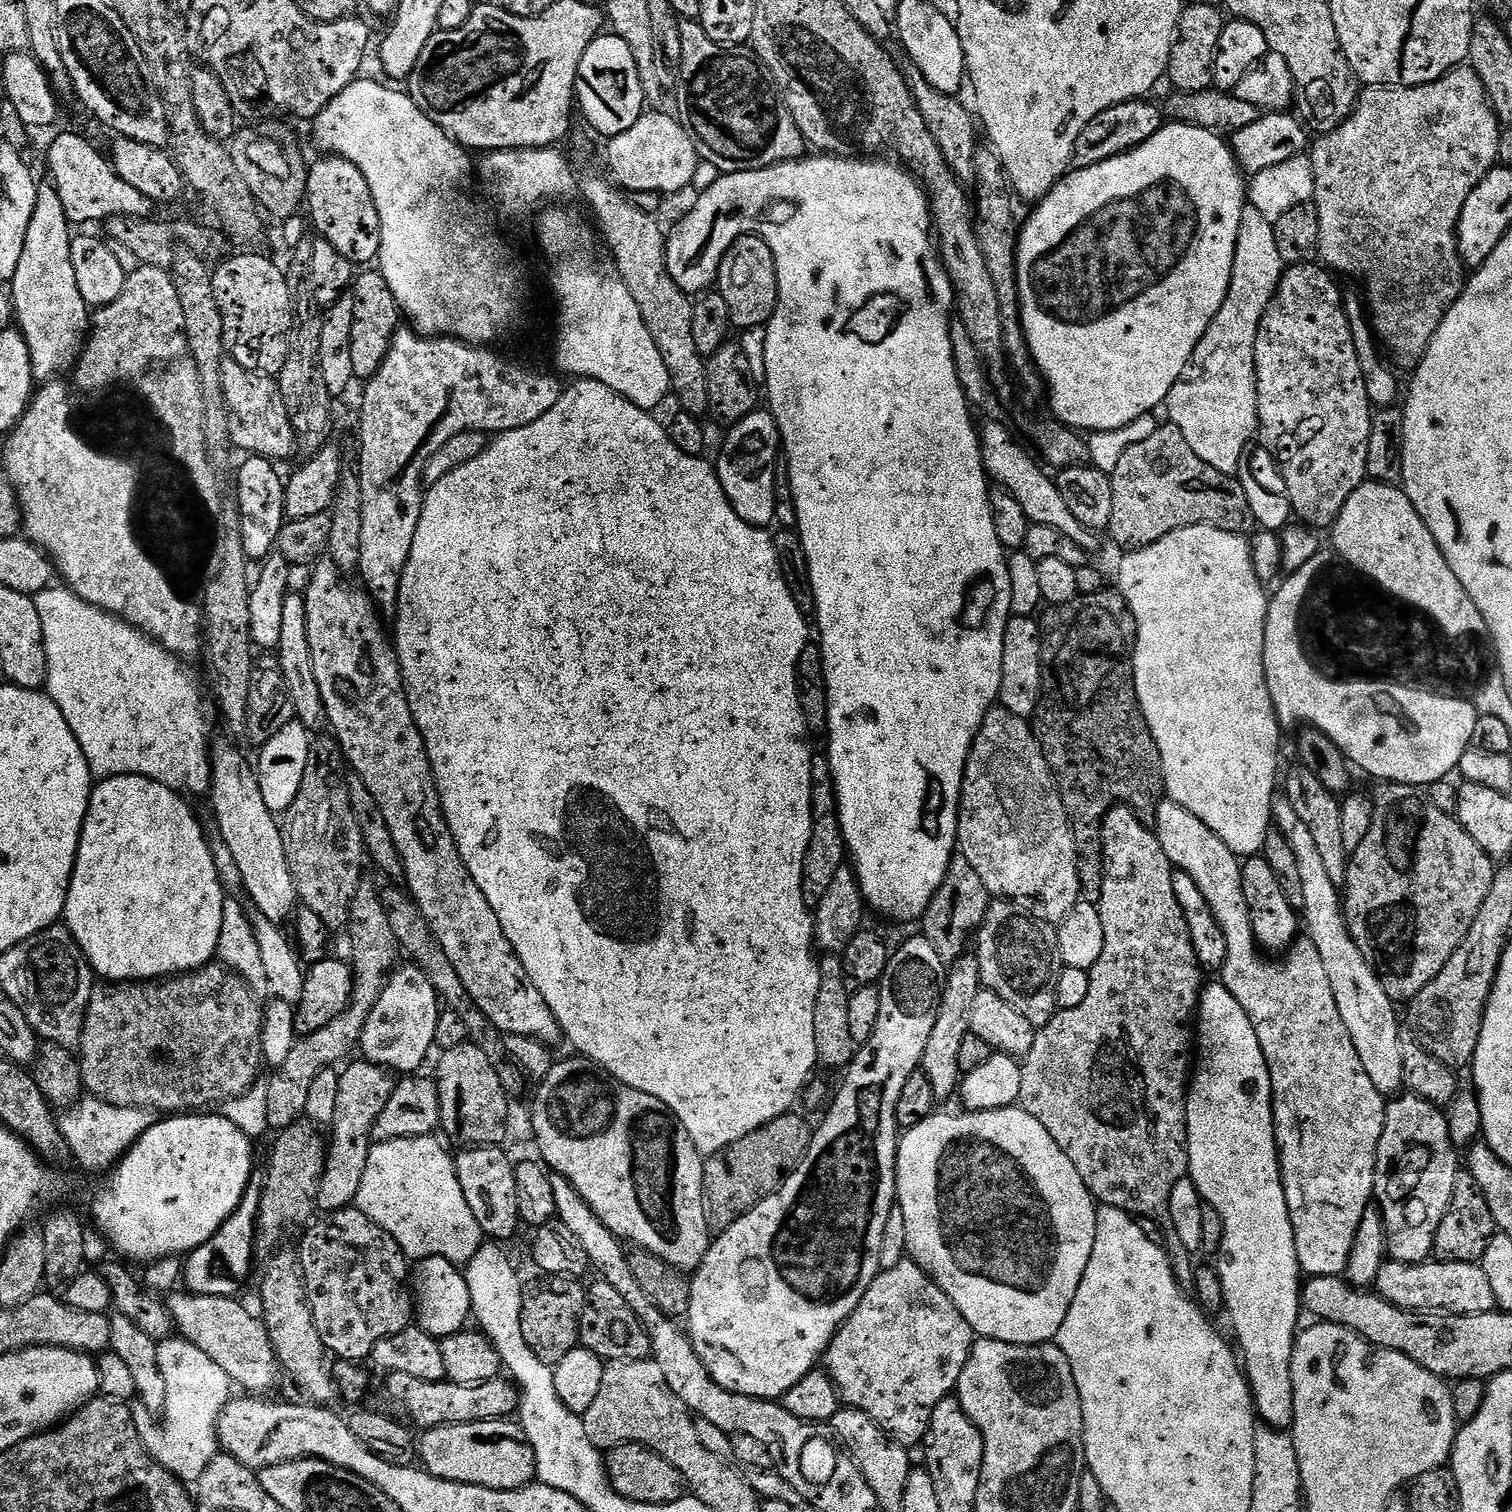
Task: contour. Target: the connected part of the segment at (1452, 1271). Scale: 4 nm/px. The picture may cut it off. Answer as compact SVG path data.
M1391 1258L1385 1259L1382 1270L1378 1270L1378 1278L1374 1285L1375 1291L1386 1302L1411 1312L1431 1312L1433 1314L1447 1314L1449 1316L1473 1316L1497 1311L1494 1289L1486 1278L1486 1270L1480 1268L1479 1263L1466 1262L1425 1262L1422 1264L1403 1264Z

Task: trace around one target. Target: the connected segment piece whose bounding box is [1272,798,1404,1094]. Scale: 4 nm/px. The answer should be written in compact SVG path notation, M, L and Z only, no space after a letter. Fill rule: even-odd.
M1280 798L1273 803L1272 818L1275 827L1284 833L1284 837L1290 842L1290 850L1294 850L1294 858L1298 858L1298 874L1302 878L1302 924L1306 929L1307 939L1318 946L1318 954L1322 954L1322 962L1326 962L1326 974L1330 977L1330 990L1334 990L1334 1002L1338 1002L1338 1010L1342 1014L1342 1022L1346 1022L1346 1030L1350 1030L1350 1038L1354 1042L1354 1050L1358 1050L1358 1058L1362 1058L1362 1066L1366 1070L1366 1075L1378 1090L1385 1094L1396 1094L1404 1088L1402 1078L1402 1035L1400 1036L1400 1020L1396 1017L1397 1005L1388 997L1378 974L1366 962L1362 950L1354 942L1354 938L1348 933L1348 922L1344 905L1342 903L1341 889L1334 882L1330 882L1330 877L1326 871L1326 865L1322 862L1322 857L1318 851L1318 846L1314 843L1314 838L1310 835L1310 830L1302 818L1298 818L1297 811L1290 804L1287 798Z

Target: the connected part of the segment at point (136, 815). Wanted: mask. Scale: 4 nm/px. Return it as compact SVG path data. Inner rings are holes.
M112 776L109 780L99 781L92 789L62 920L74 934L80 949L84 951L85 958L92 965L93 973L105 981L155 982L161 978L195 972L196 969L213 963L217 955L216 947L222 930L226 889L220 883L220 875L214 866L212 844L204 837L204 828L200 825L195 810L184 800L187 799L176 789L168 788L162 782L154 782L145 776Z

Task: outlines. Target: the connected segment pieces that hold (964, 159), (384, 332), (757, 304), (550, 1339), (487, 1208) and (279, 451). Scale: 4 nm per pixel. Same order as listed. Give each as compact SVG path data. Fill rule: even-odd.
M905 59L903 61L902 71L906 78L906 86L918 106L922 118L926 118L926 128L930 130L930 134L934 134L934 142L938 142L938 150L942 150L942 158L946 158L950 170L961 184L965 186L971 185L976 179L976 175L974 174L974 158L978 151L978 145L976 145L976 132L978 136L977 117L970 111L969 105L967 108L962 101L956 100L960 98L957 98L953 93L934 90L934 86L930 86L930 82L926 82L922 70L918 70L918 66L912 60Z
M378 270L361 272L364 273L355 277L350 289L354 298L354 330L350 330L350 358L354 361L355 379L367 382L378 374L392 346L392 339L401 327L402 313L394 298L394 290L390 290L384 275Z
M739 236L734 246L726 250L720 263L718 290L722 298L726 298L726 306L730 306L733 329L764 328L767 325L776 309L780 291L774 254L761 236Z
M544 1274L539 1278L541 1280L534 1281L532 1285L529 1283L524 1290L522 1335L538 1358L555 1366L580 1344L580 1315L584 1309L586 1288L580 1285L579 1279L571 1276Z
M468 1146L454 1156L458 1186L462 1186L462 1194L466 1194L466 1206L474 1210L474 1218L478 1218L478 1226L484 1231L485 1237L496 1242L505 1242L522 1228L516 1164L504 1150L500 1146Z
M239 366L224 370L224 403L228 405L228 435L244 454L266 456L273 462L281 462L298 448L298 437L292 428L283 396L275 379L259 372L248 372Z

